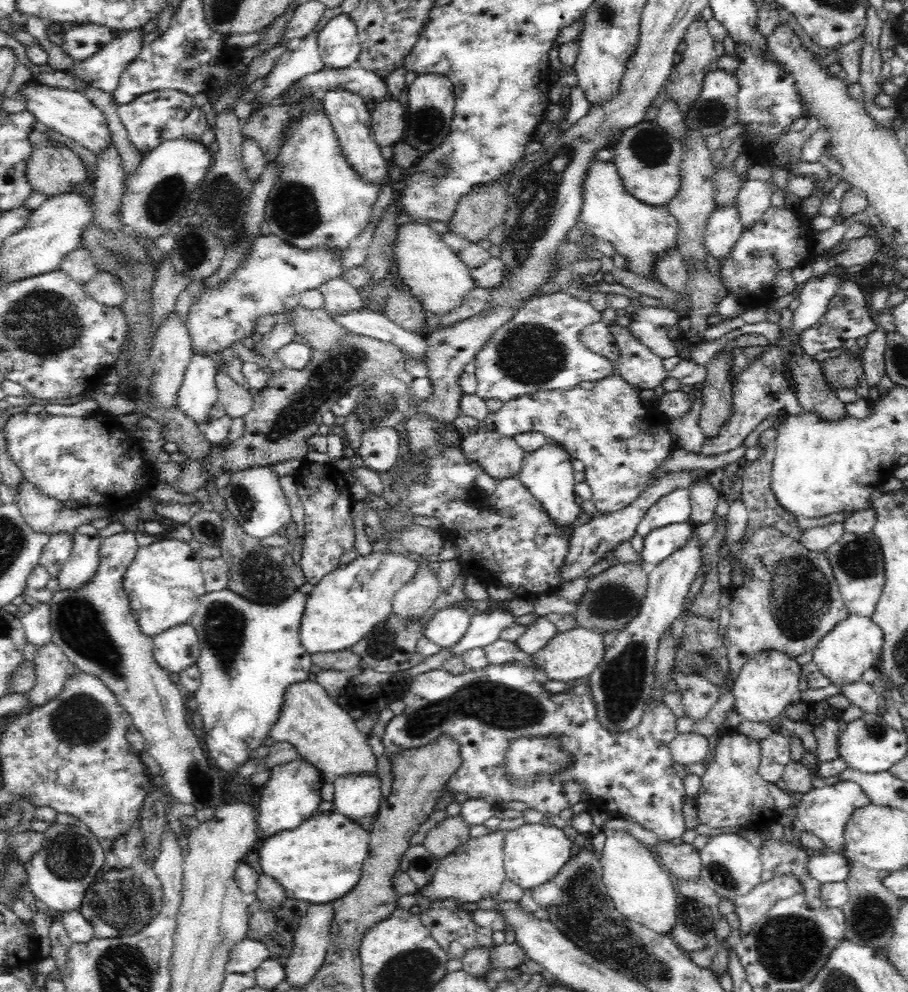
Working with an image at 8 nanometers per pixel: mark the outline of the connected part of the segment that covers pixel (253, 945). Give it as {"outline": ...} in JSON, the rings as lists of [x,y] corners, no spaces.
{"outline":[[[244,938],[232,947],[226,964],[226,972],[234,974],[253,973],[255,968],[258,968],[268,958],[269,950],[264,942]]]}

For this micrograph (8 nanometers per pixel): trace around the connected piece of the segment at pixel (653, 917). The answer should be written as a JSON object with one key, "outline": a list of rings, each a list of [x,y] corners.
{"outline":[[[602,830],[606,835],[600,855],[602,883],[615,908],[634,926],[647,926],[654,932],[670,935],[679,929],[677,924],[678,892],[674,881],[656,859],[656,854],[627,830]]]}

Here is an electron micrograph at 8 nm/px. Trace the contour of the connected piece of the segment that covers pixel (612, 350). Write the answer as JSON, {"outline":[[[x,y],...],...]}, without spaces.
{"outline":[[[606,307],[601,312],[601,319],[594,324],[588,324],[580,330],[578,338],[580,343],[592,352],[607,358],[610,362],[616,362],[620,356],[620,349],[614,333],[610,331],[610,322],[616,323],[618,314],[613,308]]]}

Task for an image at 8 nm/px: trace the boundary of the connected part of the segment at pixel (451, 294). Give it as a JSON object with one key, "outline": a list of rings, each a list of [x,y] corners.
{"outline":[[[415,222],[400,226],[394,239],[391,259],[397,262],[399,276],[425,312],[452,312],[463,304],[475,288],[475,280],[470,274],[471,268],[427,224]]]}

